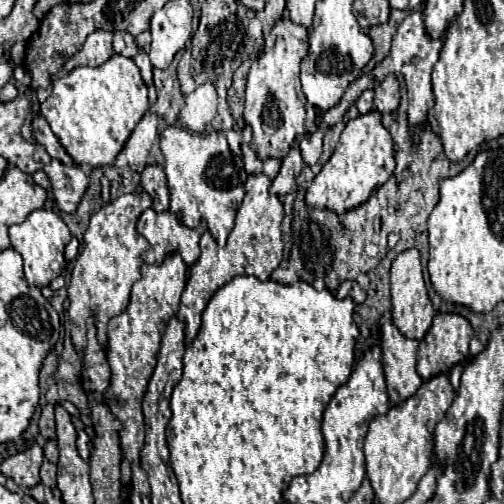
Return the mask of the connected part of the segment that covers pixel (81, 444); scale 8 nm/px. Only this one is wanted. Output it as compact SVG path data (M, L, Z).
M80 429L78 431L78 439L76 439L76 447L78 447L78 453L84 461L89 462L91 451L93 450L91 438Z

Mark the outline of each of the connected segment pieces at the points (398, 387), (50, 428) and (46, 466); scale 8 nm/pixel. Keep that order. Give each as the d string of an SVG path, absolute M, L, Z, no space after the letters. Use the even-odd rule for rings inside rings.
M386 321L380 327L380 339L388 395L394 407L412 397L422 385L422 379L416 373L418 341L402 337L400 331L392 325L392 321Z
M46 403L42 409L42 417L40 417L40 433L44 435L44 439L54 439L56 431L54 431L54 405Z
M44 459L42 469L40 469L40 477L42 477L42 483L44 483L44 485L54 487L54 485L56 485L56 465L50 463L48 459Z

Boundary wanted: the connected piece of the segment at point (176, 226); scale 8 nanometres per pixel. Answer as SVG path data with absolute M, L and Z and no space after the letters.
M146 209L138 219L138 231L150 243L150 249L142 255L144 261L162 263L168 253L178 253L184 263L192 265L200 257L200 229L206 229L206 225L188 229L178 213L156 213L154 209Z

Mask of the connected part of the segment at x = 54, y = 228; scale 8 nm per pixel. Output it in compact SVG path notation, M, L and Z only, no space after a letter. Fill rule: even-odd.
M36 209L26 217L24 223L10 227L12 249L22 255L26 281L36 287L46 287L54 277L60 275L64 267L64 247L70 243L70 239L70 231L66 223L60 219L60 215L46 209Z

